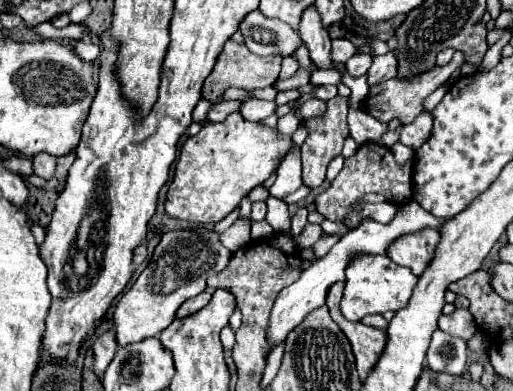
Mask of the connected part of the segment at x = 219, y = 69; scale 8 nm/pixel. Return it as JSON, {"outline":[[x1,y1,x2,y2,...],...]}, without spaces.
{"outline":[[227,41,221,55,217,57,215,69,211,71,211,75,203,83,203,99,207,99,211,105,215,105,215,103,223,101,223,93,229,87,243,89,243,91,255,91,261,87,271,87,277,81,279,71,281,71,281,57,279,55,259,57,259,55,251,53,245,45,235,43,235,41]]}

